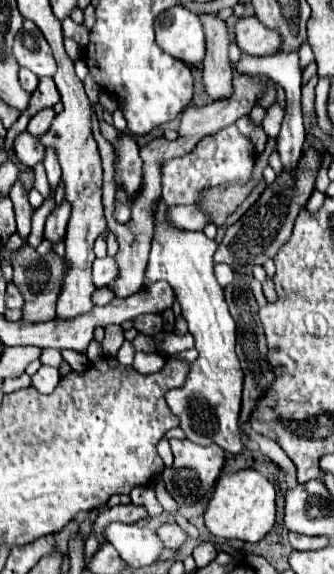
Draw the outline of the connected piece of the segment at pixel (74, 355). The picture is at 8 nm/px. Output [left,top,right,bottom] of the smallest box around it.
[60,350,88,372]

